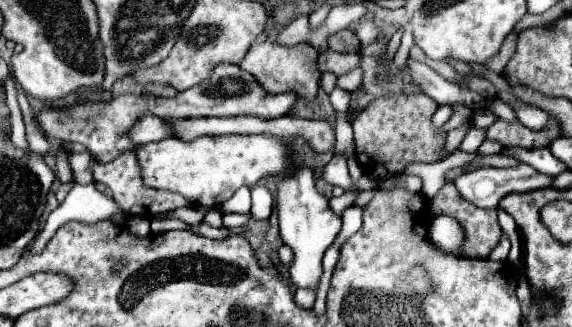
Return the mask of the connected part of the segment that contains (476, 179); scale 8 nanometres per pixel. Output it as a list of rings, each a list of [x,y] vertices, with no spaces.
[[[519,163],[518,167],[512,169],[496,169],[496,167],[484,167],[484,169],[476,169],[472,173],[464,173],[460,175],[456,181],[456,187],[460,191],[460,195],[470,201],[477,207],[497,207],[500,199],[510,193],[523,193],[534,191],[548,187],[552,183],[552,177],[538,173],[536,169],[532,169],[530,165]]]

